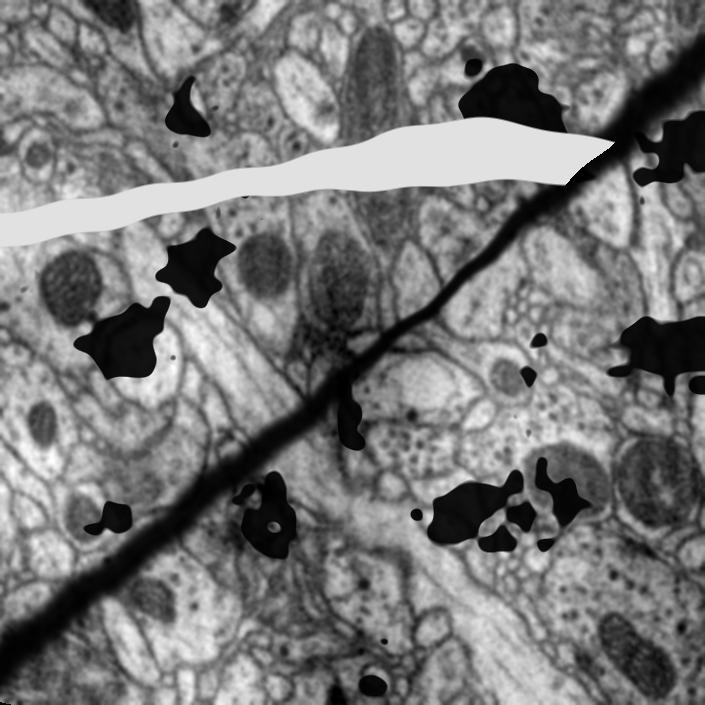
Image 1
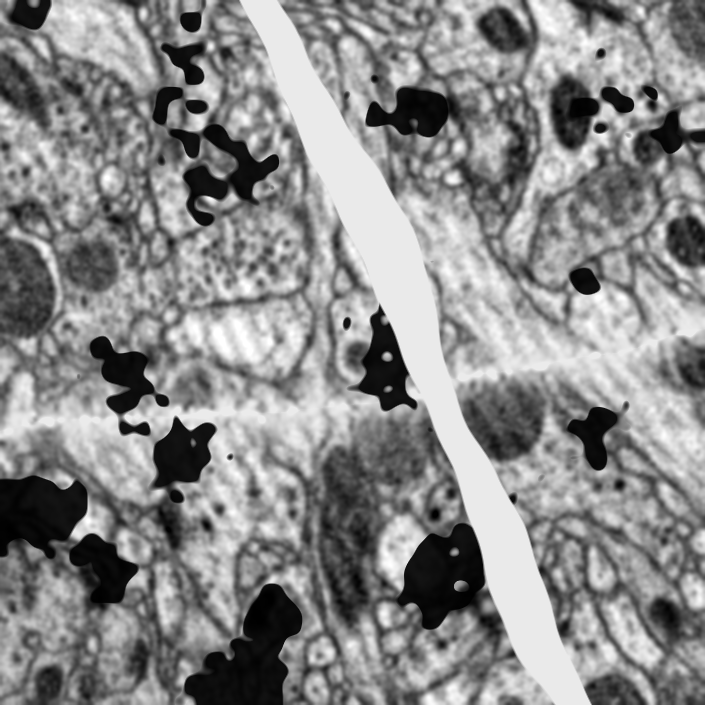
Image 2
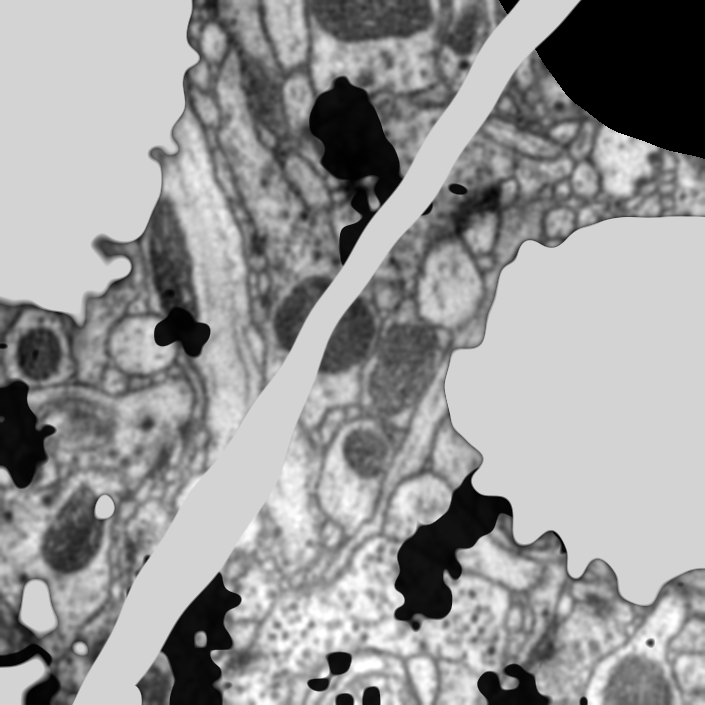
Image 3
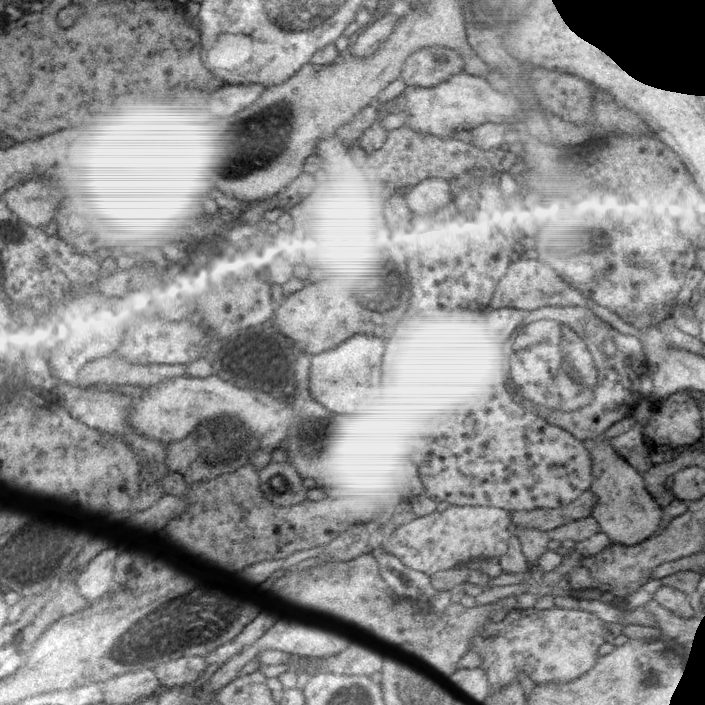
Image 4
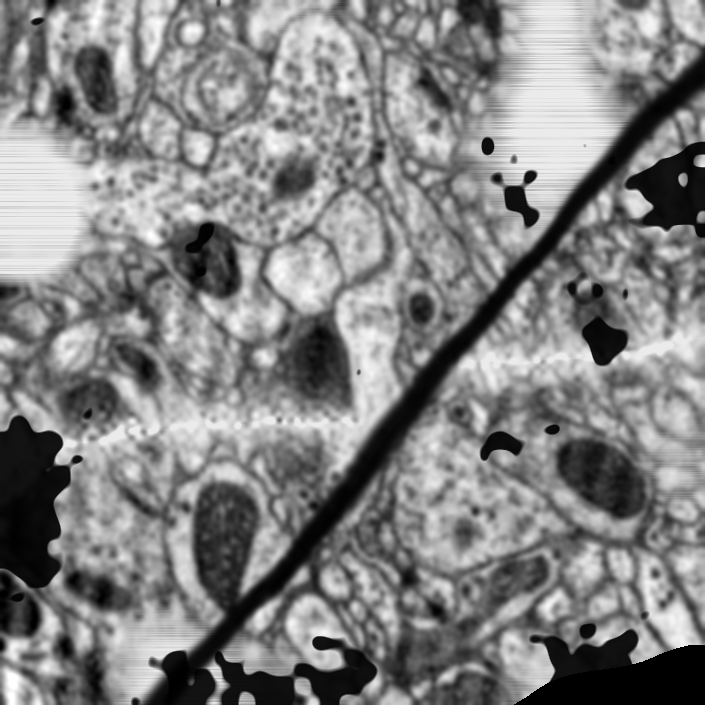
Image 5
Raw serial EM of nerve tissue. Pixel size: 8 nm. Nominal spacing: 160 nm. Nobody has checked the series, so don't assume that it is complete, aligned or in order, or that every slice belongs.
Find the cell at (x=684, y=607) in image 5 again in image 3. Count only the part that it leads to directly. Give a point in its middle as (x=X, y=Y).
(x=286, y=26)

